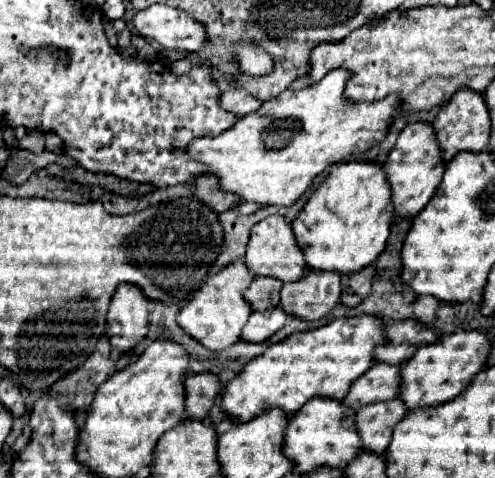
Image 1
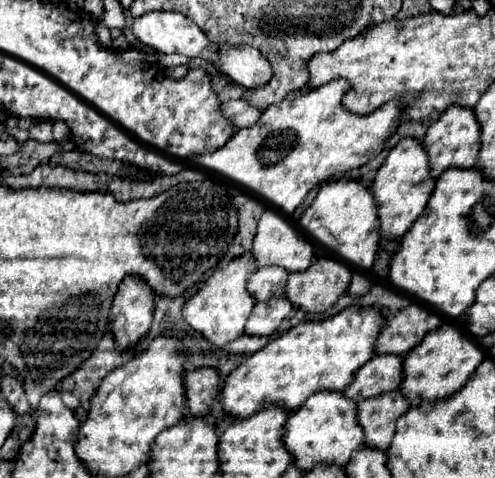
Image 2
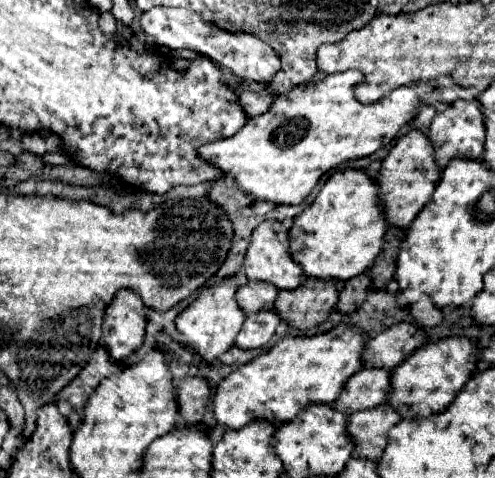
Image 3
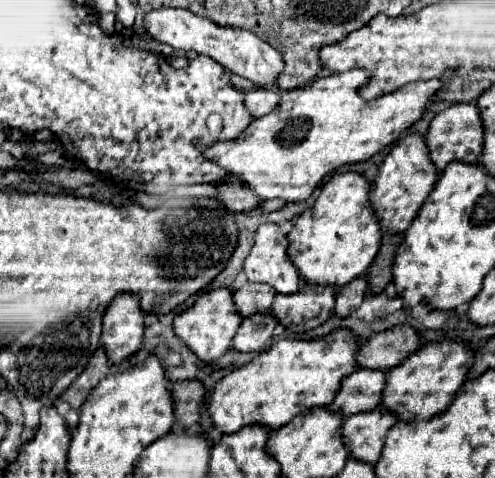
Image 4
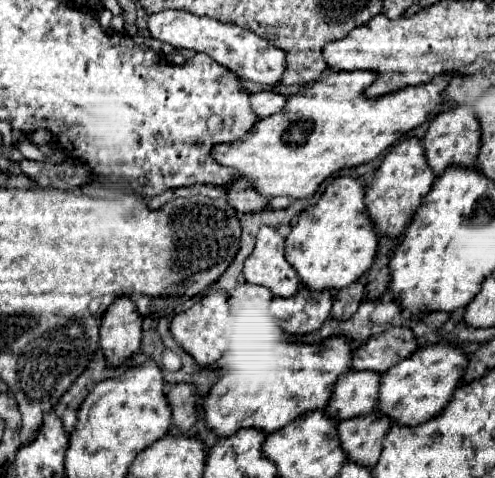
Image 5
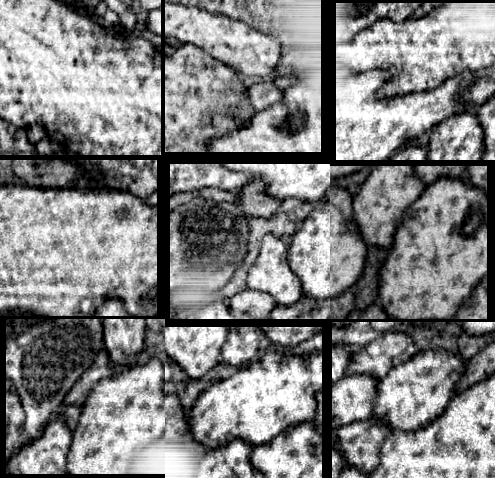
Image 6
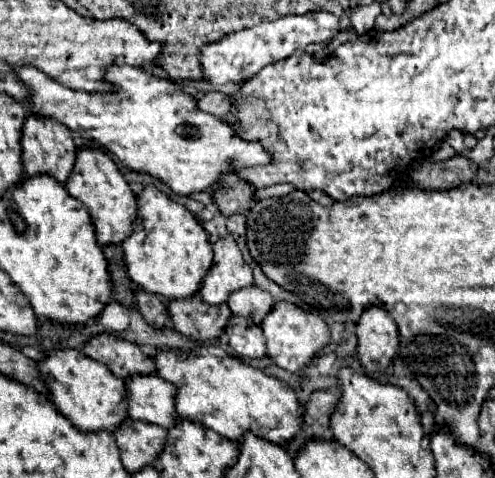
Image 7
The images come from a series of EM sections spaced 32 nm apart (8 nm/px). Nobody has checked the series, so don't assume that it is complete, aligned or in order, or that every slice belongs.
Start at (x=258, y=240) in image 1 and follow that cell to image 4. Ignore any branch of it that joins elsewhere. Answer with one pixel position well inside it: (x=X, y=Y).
(x=269, y=263)

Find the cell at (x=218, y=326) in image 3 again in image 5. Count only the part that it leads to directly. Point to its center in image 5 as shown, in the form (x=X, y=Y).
(x=206, y=331)

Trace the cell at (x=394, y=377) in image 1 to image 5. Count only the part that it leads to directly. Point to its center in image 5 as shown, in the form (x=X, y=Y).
(x=358, y=393)

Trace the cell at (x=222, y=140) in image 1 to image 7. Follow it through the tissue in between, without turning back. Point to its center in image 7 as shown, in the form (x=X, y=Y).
(x=151, y=127)

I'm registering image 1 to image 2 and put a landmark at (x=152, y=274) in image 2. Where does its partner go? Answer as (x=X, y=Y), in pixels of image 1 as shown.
(x=145, y=285)

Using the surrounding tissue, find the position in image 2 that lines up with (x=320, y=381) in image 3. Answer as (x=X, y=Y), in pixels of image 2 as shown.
(x=327, y=371)

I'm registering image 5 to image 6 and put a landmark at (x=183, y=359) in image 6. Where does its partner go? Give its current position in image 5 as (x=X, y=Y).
(x=191, y=351)

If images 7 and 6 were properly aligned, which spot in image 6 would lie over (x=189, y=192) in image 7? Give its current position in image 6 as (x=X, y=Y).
(x=309, y=196)

